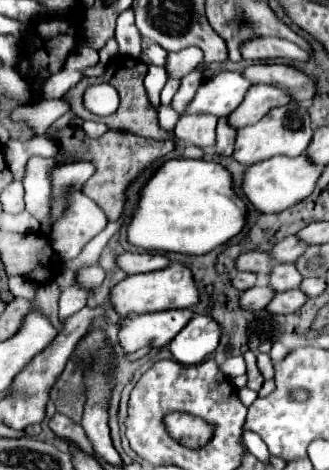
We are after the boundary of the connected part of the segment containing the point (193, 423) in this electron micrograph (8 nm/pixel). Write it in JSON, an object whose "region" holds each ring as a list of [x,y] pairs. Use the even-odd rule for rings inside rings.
{"region":[[[172,411],[164,417],[164,425],[172,439],[188,449],[200,449],[210,443],[216,427],[202,417],[192,417],[184,411]]]}

